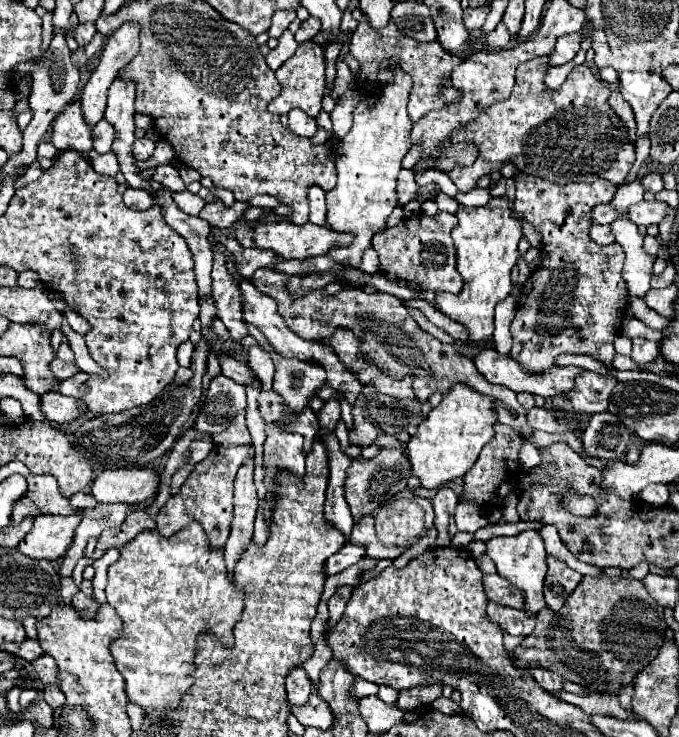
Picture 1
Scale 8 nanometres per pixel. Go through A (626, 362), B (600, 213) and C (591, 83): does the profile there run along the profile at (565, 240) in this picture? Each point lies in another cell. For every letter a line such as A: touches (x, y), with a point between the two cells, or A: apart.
A: touches (612, 362)
B: touches (592, 210)
C: touches (566, 183)

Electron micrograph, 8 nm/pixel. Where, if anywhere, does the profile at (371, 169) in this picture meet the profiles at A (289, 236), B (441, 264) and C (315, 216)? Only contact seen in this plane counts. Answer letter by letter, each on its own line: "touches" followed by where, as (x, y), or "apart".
A: touches (341, 233)
B: touches (376, 233)
C: touches (326, 207)

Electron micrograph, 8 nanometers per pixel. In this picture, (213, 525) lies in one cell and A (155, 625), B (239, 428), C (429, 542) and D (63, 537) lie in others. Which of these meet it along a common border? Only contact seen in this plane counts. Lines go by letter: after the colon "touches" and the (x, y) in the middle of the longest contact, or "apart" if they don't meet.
A: touches (186, 527)
B: touches (232, 445)
C: apart
D: apart

